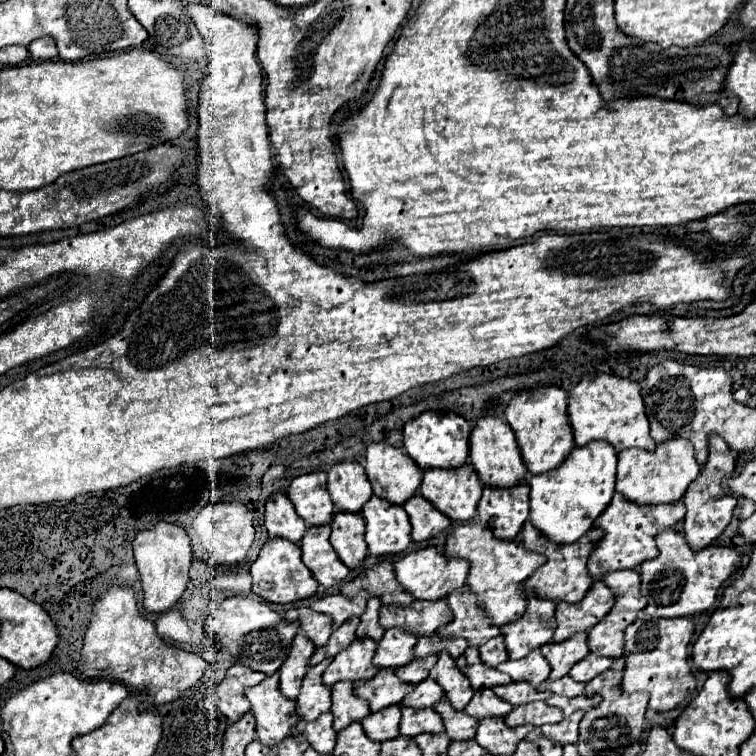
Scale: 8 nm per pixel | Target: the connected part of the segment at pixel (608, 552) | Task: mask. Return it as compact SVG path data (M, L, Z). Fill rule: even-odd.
M615 494L611 504L593 524L593 528L603 530L603 538L597 542L597 546L593 548L589 562L587 562L587 570L589 570L591 578L601 580L607 572L623 570L623 568L633 570L641 562L655 558L659 554L659 550L655 546L655 536L665 528L677 526L683 520L683 516L685 516L683 502L659 504L659 506L657 504L655 506L637 506L637 504L629 504L629 500Z

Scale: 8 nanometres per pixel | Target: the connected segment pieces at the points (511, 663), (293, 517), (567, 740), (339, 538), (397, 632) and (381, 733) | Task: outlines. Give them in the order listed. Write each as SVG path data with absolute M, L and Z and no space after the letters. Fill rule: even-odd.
M539 650L531 652L521 660L507 660L505 664L499 664L497 670L509 674L515 682L529 682L531 686L539 686L541 682L545 682L551 672L549 662L543 658Z
M283 492L271 494L271 498L267 500L265 528L269 532L269 538L285 538L293 544L297 544L307 532L305 522L297 516L297 512L293 512L293 504L289 504L287 494Z
M575 712L569 718L563 718L557 724L545 724L541 726L541 732L547 740L553 740L557 744L575 744L577 742L577 728L583 712Z
M339 512L333 516L331 530L331 546L337 556L347 568L359 568L367 558L363 516L345 516L345 512Z
M401 628L385 630L377 652L373 656L373 664L379 670L399 670L413 660L413 646L417 638L409 636L409 632L401 632Z
M383 708L381 712L375 712L361 722L365 734L375 742L393 740L393 736L399 734L399 720L401 720L401 708Z

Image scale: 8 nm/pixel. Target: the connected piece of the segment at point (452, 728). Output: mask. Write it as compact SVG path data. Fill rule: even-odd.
M441 700L441 704L437 704L435 712L443 718L445 732L447 732L451 742L473 740L479 720L473 720L471 716L465 716L465 712L453 712L453 708L449 708L447 700Z

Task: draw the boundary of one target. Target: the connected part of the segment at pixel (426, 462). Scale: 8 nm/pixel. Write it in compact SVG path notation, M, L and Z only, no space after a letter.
M441 410L423 412L415 420L407 422L403 428L403 444L407 448L407 454L423 470L461 468L469 456L469 436L471 436L471 426L467 420L463 420L453 412L441 412Z

